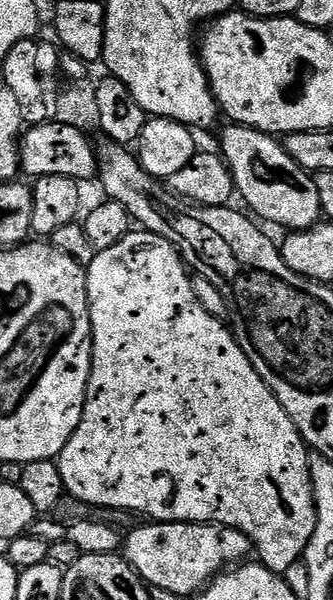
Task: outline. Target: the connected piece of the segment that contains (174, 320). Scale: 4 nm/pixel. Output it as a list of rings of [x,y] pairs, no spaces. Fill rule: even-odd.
[[[144,228],[134,229],[123,240],[119,240],[119,244],[115,244],[115,248],[107,248],[106,250],[98,250],[93,255],[93,262],[87,267],[87,292],[89,293],[89,315],[91,316],[91,328],[93,329],[93,371],[89,377],[89,387],[87,388],[87,396],[85,397],[85,407],[83,408],[83,416],[79,428],[75,428],[75,432],[71,436],[71,440],[67,440],[67,444],[63,448],[63,452],[57,459],[57,467],[59,468],[59,476],[63,476],[63,484],[65,485],[66,495],[71,499],[75,498],[78,503],[85,503],[92,507],[107,507],[127,509],[136,513],[138,516],[144,516],[146,519],[155,522],[204,522],[215,526],[226,526],[232,530],[243,532],[251,543],[255,554],[258,554],[260,561],[270,564],[272,569],[283,572],[287,568],[291,568],[291,564],[302,561],[305,556],[307,544],[311,544],[311,536],[315,536],[315,524],[317,523],[317,504],[315,502],[315,492],[313,491],[313,480],[311,478],[311,468],[309,460],[311,457],[310,447],[305,444],[305,437],[297,431],[297,426],[291,420],[291,416],[287,416],[287,412],[283,408],[283,404],[279,404],[279,400],[271,392],[271,388],[267,388],[267,384],[259,376],[259,372],[255,372],[255,368],[251,364],[251,360],[247,360],[247,356],[243,352],[243,348],[239,348],[237,339],[233,337],[233,331],[222,319],[216,318],[207,309],[203,308],[203,304],[196,298],[196,290],[193,287],[194,279],[191,277],[190,271],[187,269],[185,259],[177,250],[173,243],[168,242],[163,236],[151,233],[150,230]]]

